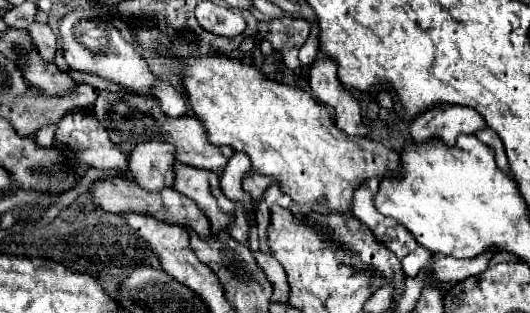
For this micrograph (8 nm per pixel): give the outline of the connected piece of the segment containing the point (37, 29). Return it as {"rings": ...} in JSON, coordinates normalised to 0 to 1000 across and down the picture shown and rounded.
{"rings":[[[64,67],[64,73],[57,73],[57,86],[49,99],[60,118],[75,176],[83,176],[91,195],[106,182],[106,112],[98,105],[98,93],[91,80]]]}

